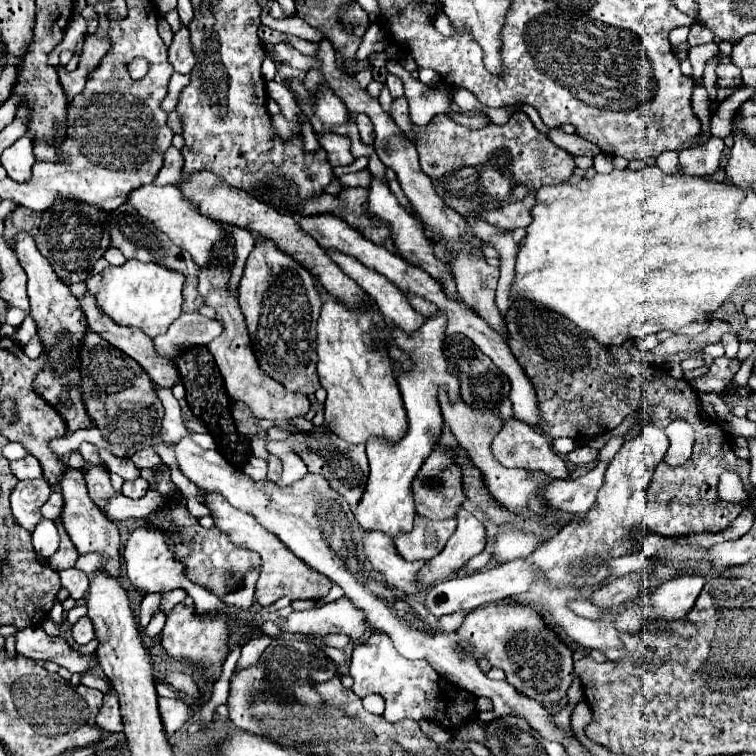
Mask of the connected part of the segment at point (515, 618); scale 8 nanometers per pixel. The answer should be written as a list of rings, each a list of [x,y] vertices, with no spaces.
[[[485,605],[475,611],[469,611],[463,623],[455,629],[459,637],[459,647],[473,659],[488,659],[491,667],[499,667],[505,671],[507,681],[525,693],[527,697],[547,705],[565,697],[571,687],[573,659],[571,651],[565,643],[553,635],[537,619],[537,611],[529,611],[529,607],[517,605]]]

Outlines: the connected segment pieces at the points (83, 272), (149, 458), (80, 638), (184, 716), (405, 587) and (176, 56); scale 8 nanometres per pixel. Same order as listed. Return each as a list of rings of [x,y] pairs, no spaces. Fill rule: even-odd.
[[[61,201],[59,205],[47,209],[47,211],[31,211],[25,207],[15,209],[5,219],[5,241],[9,247],[13,247],[13,235],[17,231],[27,231],[33,235],[39,251],[51,261],[55,273],[59,279],[67,283],[79,283],[89,277],[89,271],[93,269],[95,261],[103,257],[103,251],[109,247],[109,235],[105,235],[105,219],[107,211],[101,211],[97,207],[89,207],[77,201]],[[85,209],[85,219],[79,215]],[[21,213],[21,217],[19,217]],[[71,271],[71,273],[67,273]]]
[[[145,445],[141,451],[133,453],[129,459],[131,459],[131,461],[135,463],[135,467],[139,467],[139,469],[153,469],[155,465],[161,463],[161,457],[159,457],[153,447],[149,447],[149,445]]]
[[[81,617],[73,627],[71,627],[71,633],[73,633],[73,639],[77,643],[89,643],[95,635],[93,635],[93,625],[89,623],[89,617]]]
[[[159,697],[159,707],[161,707],[161,719],[165,723],[165,731],[167,735],[171,735],[173,731],[181,729],[191,715],[191,705],[187,705],[181,699],[167,699],[167,697]]]
[[[361,531],[361,541],[365,557],[373,569],[379,571],[389,585],[411,595],[413,575],[417,575],[417,571],[423,567],[423,561],[409,563],[401,559],[393,547],[393,539],[383,531]]]
[[[181,23],[179,31],[175,31],[173,35],[173,43],[169,47],[169,63],[175,67],[175,71],[187,75],[193,69],[193,51],[189,47],[189,31],[187,27]]]

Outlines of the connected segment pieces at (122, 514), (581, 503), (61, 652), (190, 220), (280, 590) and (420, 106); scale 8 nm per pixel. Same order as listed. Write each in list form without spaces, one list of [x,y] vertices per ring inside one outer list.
[[[117,493],[117,495],[113,495],[113,497],[107,499],[105,515],[111,521],[123,521],[123,519],[131,519],[131,517],[143,519],[145,515],[149,515],[155,509],[163,507],[159,501],[161,499],[157,499],[157,495],[153,495],[153,493],[147,493],[145,497],[141,497],[137,501],[127,499],[123,493]]]
[[[599,461],[595,469],[583,477],[553,481],[545,495],[549,495],[549,503],[553,503],[553,507],[561,507],[563,511],[587,513],[591,507],[595,507],[597,493],[603,487],[603,483],[603,463]]]
[[[25,627],[15,633],[15,647],[19,655],[37,659],[37,661],[53,661],[71,673],[83,673],[93,663],[95,655],[79,655],[73,651],[65,639],[49,637],[41,627]]]
[[[143,185],[129,193],[127,203],[135,207],[145,219],[149,219],[157,229],[161,229],[177,247],[189,251],[199,267],[205,267],[205,263],[209,261],[209,251],[213,251],[213,243],[221,239],[221,225],[211,217],[201,215],[197,207],[193,207],[187,199],[181,199],[181,191],[177,191],[175,185]]]
[[[203,491],[205,497],[205,507],[211,511],[211,517],[215,521],[215,527],[219,527],[225,535],[229,535],[231,543],[235,547],[245,547],[245,549],[253,549],[261,555],[263,559],[263,567],[255,585],[255,599],[261,605],[271,605],[281,597],[289,597],[289,599],[321,599],[329,593],[331,589],[331,581],[325,579],[325,575],[313,571],[311,567],[307,567],[299,557],[295,557],[281,539],[277,539],[271,531],[267,531],[263,525],[259,525],[249,513],[243,513],[239,509],[235,509],[233,505],[229,505],[225,501],[225,497],[221,497],[215,491]]]
[[[389,61],[387,71],[397,75],[405,85],[405,97],[409,101],[409,115],[413,123],[425,125],[433,115],[451,111],[451,93],[423,85],[419,79],[413,79],[411,73],[405,71],[397,61]]]

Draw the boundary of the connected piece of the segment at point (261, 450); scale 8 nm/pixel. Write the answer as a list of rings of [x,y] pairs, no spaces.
[[[254,435],[250,438],[251,450],[254,456],[267,460],[268,452],[265,448],[265,440]]]

